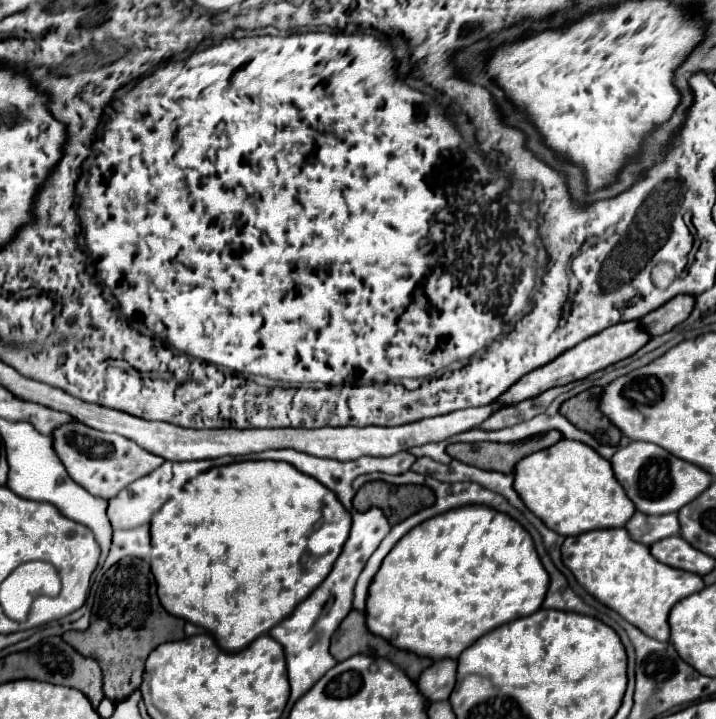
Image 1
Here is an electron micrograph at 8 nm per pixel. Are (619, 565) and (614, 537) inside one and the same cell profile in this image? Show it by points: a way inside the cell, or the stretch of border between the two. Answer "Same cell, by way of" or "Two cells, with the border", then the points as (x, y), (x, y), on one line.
Same cell, by way of (620, 552)

